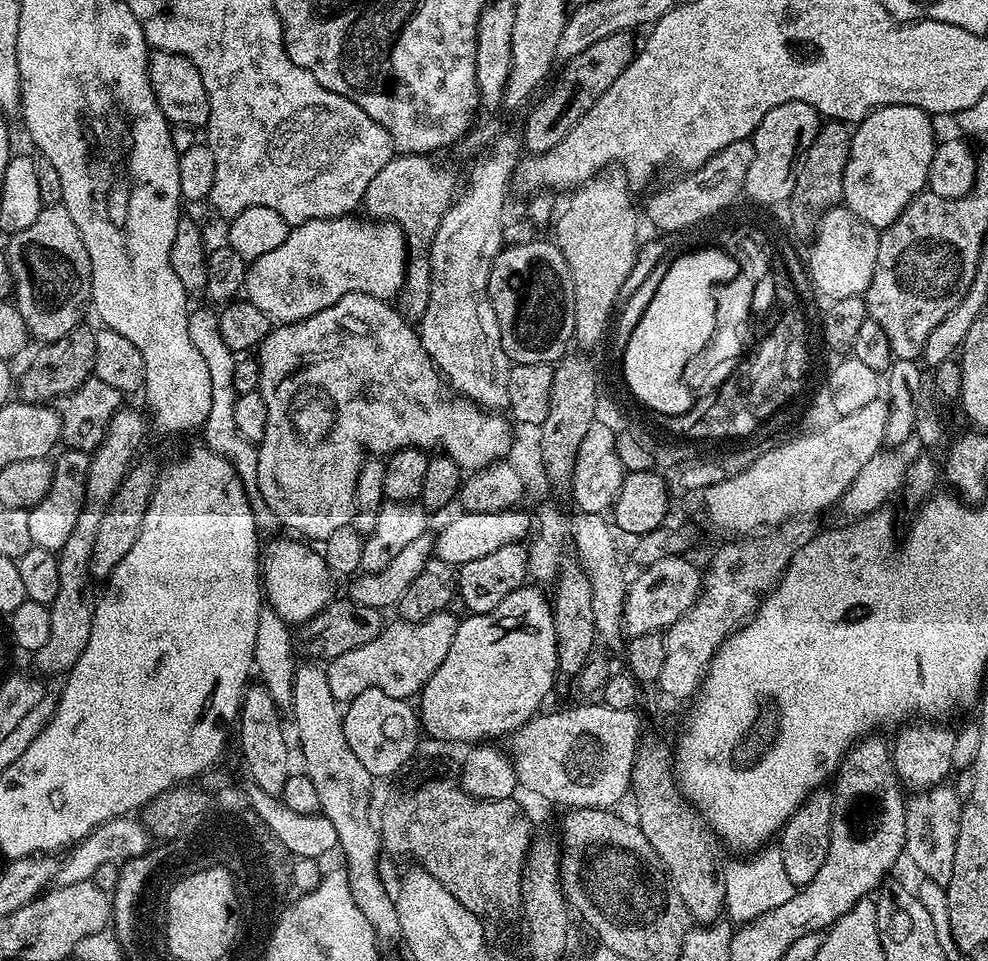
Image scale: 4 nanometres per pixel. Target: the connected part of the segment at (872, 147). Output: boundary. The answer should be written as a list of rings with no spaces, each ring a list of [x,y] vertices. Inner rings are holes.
[[[891,104],[885,108],[877,108],[869,112],[863,120],[855,125],[852,132],[850,158],[846,162],[844,171],[844,199],[843,203],[862,222],[883,230],[891,226],[902,214],[902,210],[914,197],[925,191],[928,183],[930,162],[934,158],[934,150],[938,143],[938,135],[932,129],[933,117],[920,108]]]

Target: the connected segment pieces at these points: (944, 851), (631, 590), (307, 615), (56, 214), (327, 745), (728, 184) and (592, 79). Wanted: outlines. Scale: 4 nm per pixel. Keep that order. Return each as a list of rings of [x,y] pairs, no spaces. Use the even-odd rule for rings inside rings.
[[[947,783],[936,785],[935,788],[926,788],[917,791],[907,797],[904,809],[906,810],[906,838],[904,839],[904,850],[907,859],[912,859],[912,864],[921,873],[925,880],[933,880],[936,884],[947,886],[950,877],[954,874],[954,846],[958,842],[958,826],[960,825],[960,810],[962,807],[962,796],[952,788],[947,788]]]
[[[683,555],[662,558],[658,562],[647,565],[644,572],[636,581],[634,579],[627,585],[627,596],[624,604],[623,635],[631,638],[650,634],[651,632],[663,633],[700,596],[702,587],[702,572],[695,568],[690,561],[684,560]]]
[[[280,538],[270,543],[265,543],[261,553],[261,583],[262,590],[269,604],[287,624],[298,626],[308,621],[314,614],[320,613],[333,599],[332,573],[325,564],[323,555],[316,551],[309,543],[294,539]]]
[[[61,202],[59,204],[45,204],[41,208],[38,218],[26,226],[26,230],[11,233],[6,249],[8,269],[12,271],[12,291],[14,303],[22,322],[26,322],[28,335],[33,341],[41,345],[54,342],[70,330],[74,330],[85,319],[84,307],[87,309],[92,294],[92,271],[90,258],[86,254],[86,246],[82,242],[82,234],[78,234],[78,226],[74,226],[74,218],[70,218],[70,210]]]
[[[299,665],[295,669],[290,709],[304,760],[303,771],[318,793],[322,814],[330,818],[330,826],[334,826],[338,852],[344,855],[343,871],[382,872],[380,829],[374,823],[374,816],[368,813],[374,777],[349,749],[342,710],[330,693],[327,671],[313,665]]]
[[[751,139],[730,142],[718,154],[714,154],[701,168],[693,168],[687,174],[680,174],[677,180],[660,188],[644,204],[648,220],[664,232],[680,232],[683,228],[692,228],[703,220],[719,214],[728,208],[736,199],[741,199],[746,182],[746,170],[754,162],[754,146]]]
[[[631,31],[615,32],[602,38],[602,42],[594,42],[594,46],[586,46],[582,54],[563,61],[564,69],[555,73],[557,76],[552,89],[544,97],[541,95],[527,109],[528,121],[524,124],[522,144],[529,153],[548,152],[549,149],[558,146],[562,138],[570,134],[578,118],[582,118],[582,114],[586,114],[586,110],[590,110],[590,106],[594,106],[594,102],[598,102],[598,98],[602,98],[602,94],[606,94],[606,90],[614,86],[614,82],[618,82],[622,70],[630,66],[634,55],[632,36]]]

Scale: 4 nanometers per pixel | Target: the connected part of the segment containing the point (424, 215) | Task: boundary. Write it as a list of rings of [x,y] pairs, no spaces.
[[[396,154],[393,155],[392,160],[390,162],[386,162],[386,166],[382,166],[382,170],[378,170],[378,174],[374,174],[374,182],[370,182],[370,186],[366,186],[366,194],[364,195],[364,199],[362,201],[362,208],[371,219],[377,222],[387,222],[389,224],[396,224],[400,229],[404,231],[406,237],[406,243],[408,246],[408,262],[404,270],[404,285],[401,286],[398,293],[398,301],[400,300],[400,304],[398,303],[398,311],[401,316],[404,317],[405,320],[409,322],[418,322],[423,318],[426,314],[426,306],[430,302],[430,278],[432,277],[432,267],[430,266],[430,262],[428,261],[428,251],[432,249],[432,239],[434,238],[434,234],[438,230],[438,226],[442,222],[442,218],[444,217],[445,210],[448,209],[450,205],[454,202],[454,197],[457,195],[458,187],[456,188],[456,180],[451,176],[450,173],[447,172],[446,169],[443,168],[440,164],[435,164],[433,157],[428,154]]]

